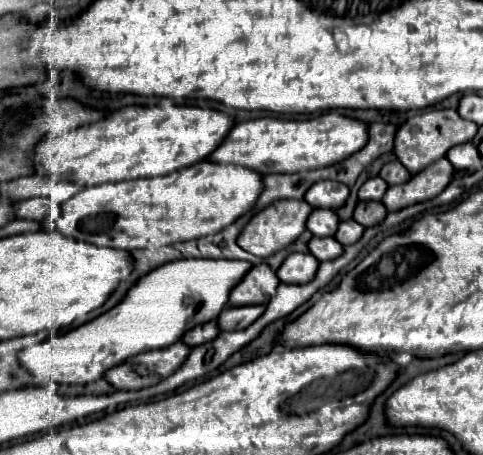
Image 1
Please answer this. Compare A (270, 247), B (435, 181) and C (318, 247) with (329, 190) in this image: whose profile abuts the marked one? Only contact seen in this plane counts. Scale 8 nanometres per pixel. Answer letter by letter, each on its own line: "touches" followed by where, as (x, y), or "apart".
A: touches (308, 203)
B: apart
C: apart

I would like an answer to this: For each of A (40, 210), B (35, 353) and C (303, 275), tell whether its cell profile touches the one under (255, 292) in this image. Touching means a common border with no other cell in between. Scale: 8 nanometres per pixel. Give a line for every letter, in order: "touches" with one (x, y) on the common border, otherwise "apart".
A: apart
B: touches (236, 285)
C: touches (277, 276)

